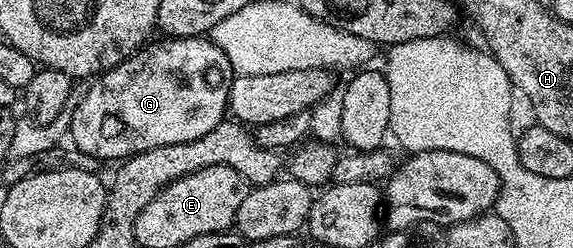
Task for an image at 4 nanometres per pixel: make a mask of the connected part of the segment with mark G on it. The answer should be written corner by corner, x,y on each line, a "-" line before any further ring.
183,36
180,38
161,38
158,44
150,43
148,46
142,47
140,50
127,57
123,63
116,64
109,71
101,73
92,81
93,84
85,92
85,97
76,104
72,109
73,121
70,122
69,128
73,131
72,143
79,149
86,151
87,154
97,156
102,162
108,160
124,161
126,158
133,156
136,152
146,152
152,148
159,146
167,146
168,144
186,144
195,138
203,138
203,134
207,134
207,130
215,130
215,126
219,126
222,120
226,119
227,109
229,106
229,85
235,75
233,67
227,62
227,56
223,54
223,50
219,50
219,46
213,44
212,39
202,38
199,36

